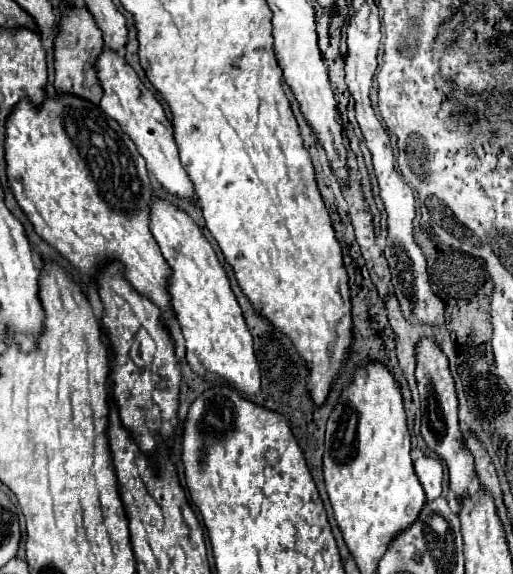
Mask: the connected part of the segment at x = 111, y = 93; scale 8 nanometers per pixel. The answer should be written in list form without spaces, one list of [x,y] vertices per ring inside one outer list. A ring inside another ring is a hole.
[[[104,50],[98,56],[96,68],[98,68],[98,80],[100,80],[102,88],[104,88],[104,96],[100,100],[102,112],[106,112],[106,116],[116,120],[120,124],[122,132],[126,132],[130,136],[130,140],[134,140],[138,152],[146,160],[148,170],[164,186],[164,190],[168,190],[170,194],[174,194],[174,196],[178,196],[182,200],[192,202],[196,198],[196,192],[194,192],[192,180],[188,178],[186,170],[180,164],[178,144],[174,140],[174,128],[172,128],[170,120],[166,118],[162,104],[140,82],[138,74],[126,64],[126,60],[118,52]]]

